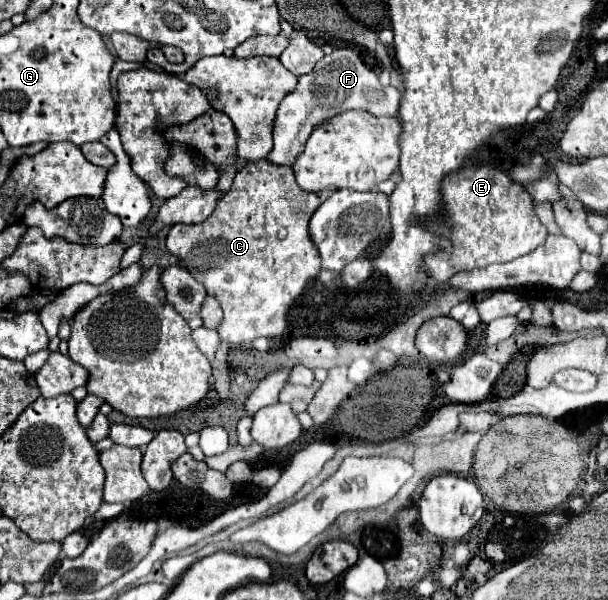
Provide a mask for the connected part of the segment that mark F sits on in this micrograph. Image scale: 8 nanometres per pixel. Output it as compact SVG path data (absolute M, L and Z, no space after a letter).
M336 49L332 55L324 55L312 73L302 75L292 93L288 93L276 113L274 123L274 149L266 159L274 165L292 165L304 151L310 133L330 121L342 111L368 111L372 115L398 117L400 91L392 85L382 85L378 75L362 63L360 55L352 49Z

